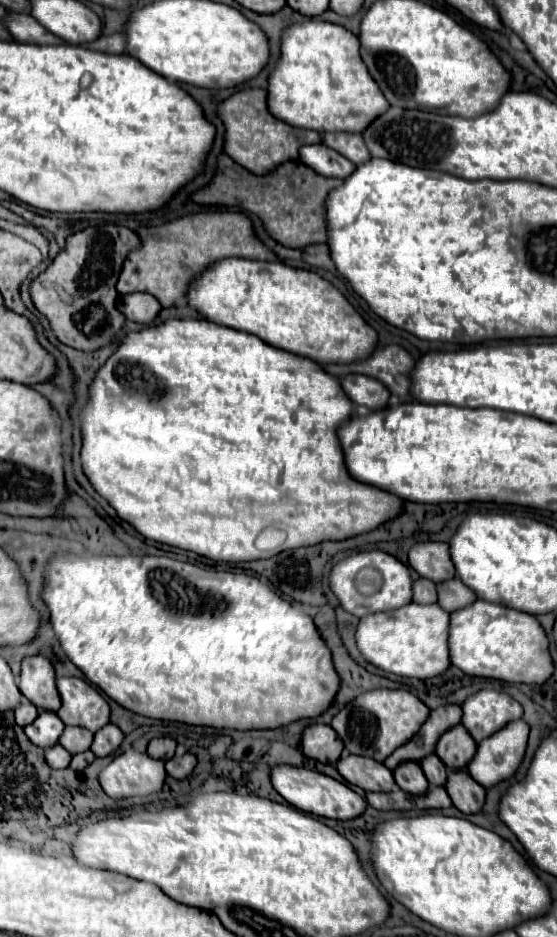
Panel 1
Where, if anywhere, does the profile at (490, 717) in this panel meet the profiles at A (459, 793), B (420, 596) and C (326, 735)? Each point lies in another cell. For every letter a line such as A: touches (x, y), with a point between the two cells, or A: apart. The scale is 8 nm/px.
A: apart
B: apart
C: apart

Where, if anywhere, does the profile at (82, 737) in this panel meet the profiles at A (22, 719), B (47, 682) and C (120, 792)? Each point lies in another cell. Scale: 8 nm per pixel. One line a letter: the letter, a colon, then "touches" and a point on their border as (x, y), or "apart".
A: apart
B: apart
C: apart

